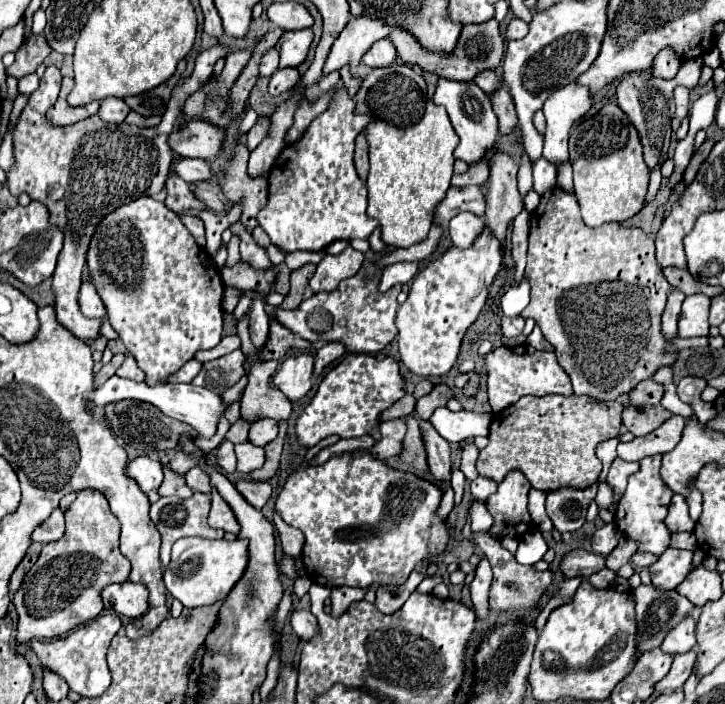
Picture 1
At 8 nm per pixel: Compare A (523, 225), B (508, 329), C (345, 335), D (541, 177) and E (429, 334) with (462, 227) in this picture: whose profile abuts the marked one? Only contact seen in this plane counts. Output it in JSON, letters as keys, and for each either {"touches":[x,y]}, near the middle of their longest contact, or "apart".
{"A":"apart","B":"apart","C":"apart","D":"apart","E":{"touches":[472,243]}}

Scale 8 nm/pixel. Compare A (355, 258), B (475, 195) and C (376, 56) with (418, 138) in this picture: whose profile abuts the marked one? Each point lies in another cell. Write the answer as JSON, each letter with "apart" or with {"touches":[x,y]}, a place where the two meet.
{"A":"apart","B":{"touches":[438,203]},"C":{"touches":[381,67]}}

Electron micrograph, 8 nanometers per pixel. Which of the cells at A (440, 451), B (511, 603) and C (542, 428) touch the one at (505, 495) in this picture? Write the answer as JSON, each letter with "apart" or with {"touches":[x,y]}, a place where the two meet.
{"A":"apart","B":{"touches":[492,537]},"C":{"touches":[521,473]}}

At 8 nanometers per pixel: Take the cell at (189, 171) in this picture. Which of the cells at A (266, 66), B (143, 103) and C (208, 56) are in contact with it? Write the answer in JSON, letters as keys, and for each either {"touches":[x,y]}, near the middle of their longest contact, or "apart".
{"A":"apart","B":"apart","C":{"touches":[169,167]}}

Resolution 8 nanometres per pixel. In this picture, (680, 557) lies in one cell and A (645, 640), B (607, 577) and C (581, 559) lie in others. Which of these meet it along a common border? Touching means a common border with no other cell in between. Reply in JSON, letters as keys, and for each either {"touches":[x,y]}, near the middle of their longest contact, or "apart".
{"A":{"touches":[661,588]},"B":"apart","C":"apart"}

